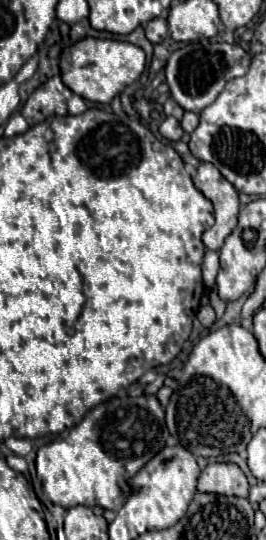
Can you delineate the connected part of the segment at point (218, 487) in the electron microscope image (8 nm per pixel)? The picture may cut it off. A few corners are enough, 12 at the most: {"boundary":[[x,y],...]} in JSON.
{"boundary":[[208,464],[198,492],[248,498],[236,464]]}

